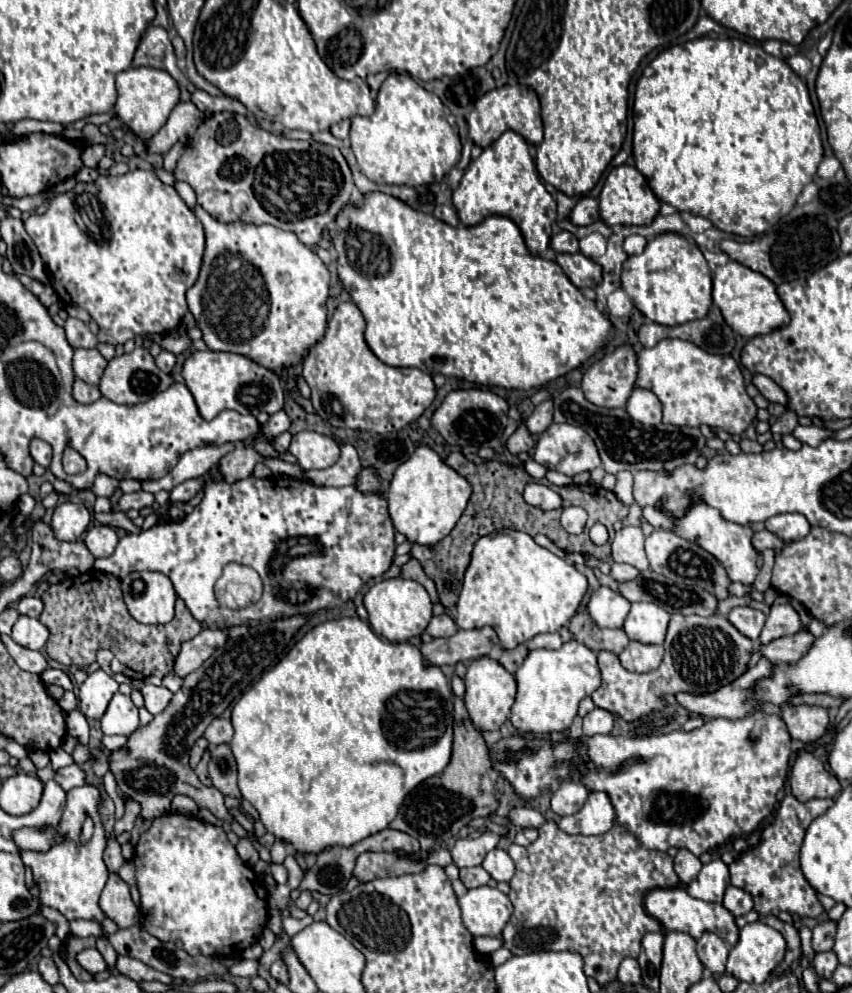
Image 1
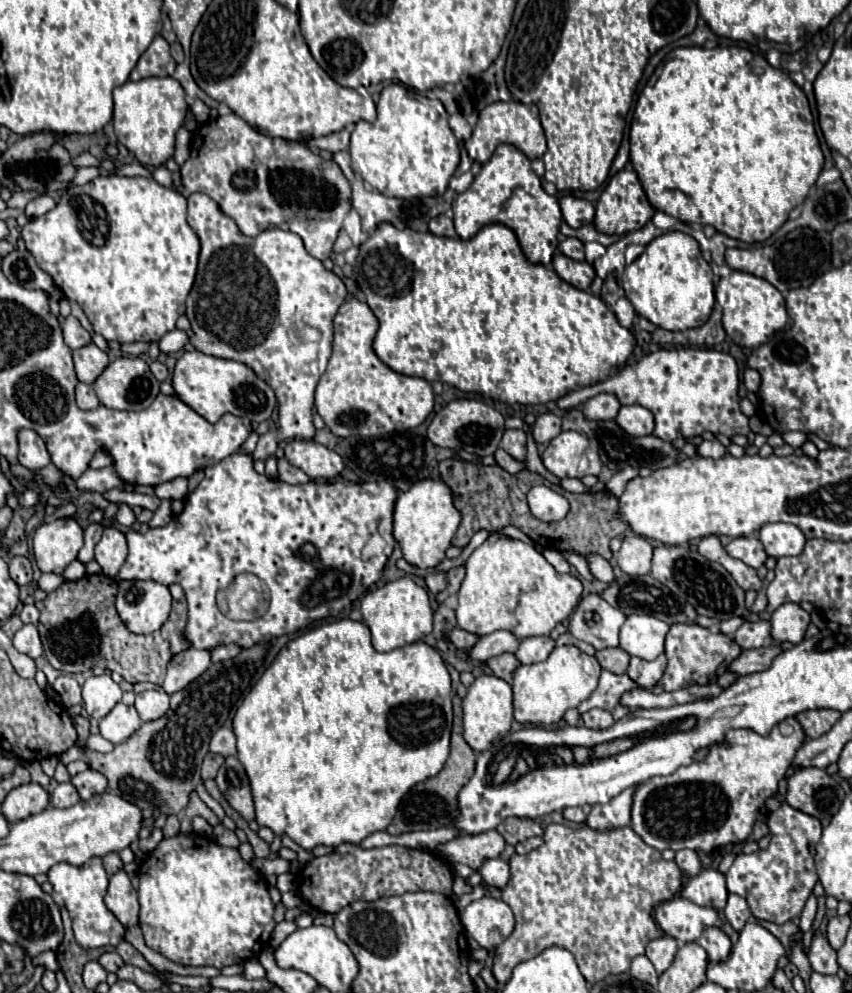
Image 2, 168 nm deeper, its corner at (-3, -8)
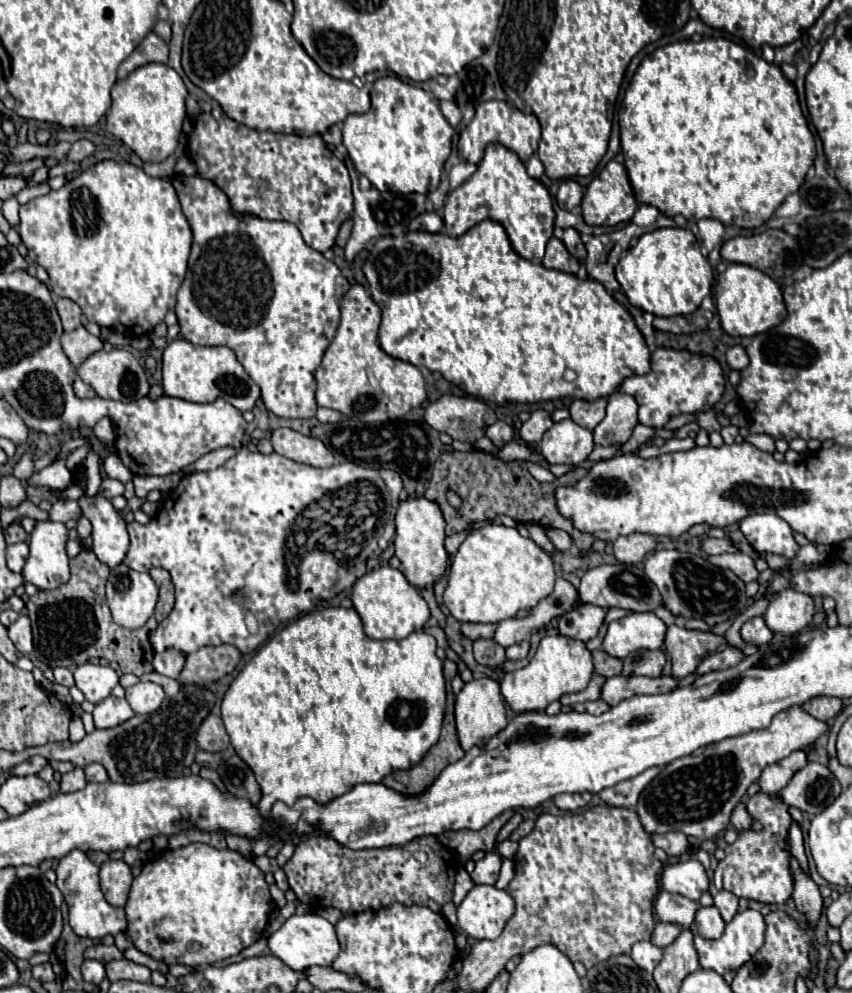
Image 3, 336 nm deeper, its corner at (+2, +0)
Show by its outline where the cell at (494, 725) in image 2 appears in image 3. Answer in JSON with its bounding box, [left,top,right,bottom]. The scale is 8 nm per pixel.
[455,678,507,750]

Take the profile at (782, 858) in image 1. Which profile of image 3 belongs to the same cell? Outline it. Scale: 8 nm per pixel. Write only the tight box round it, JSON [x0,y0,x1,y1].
[719,794,793,904]

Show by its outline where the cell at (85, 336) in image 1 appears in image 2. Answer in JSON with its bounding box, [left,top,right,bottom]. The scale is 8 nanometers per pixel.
[62,314,92,350]

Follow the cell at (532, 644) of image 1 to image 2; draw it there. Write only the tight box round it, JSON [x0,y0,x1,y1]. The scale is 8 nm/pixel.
[516,636,554,664]

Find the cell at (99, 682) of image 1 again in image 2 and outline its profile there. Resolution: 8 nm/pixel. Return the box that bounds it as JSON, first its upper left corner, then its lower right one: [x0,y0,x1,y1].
[82,676,122,720]

